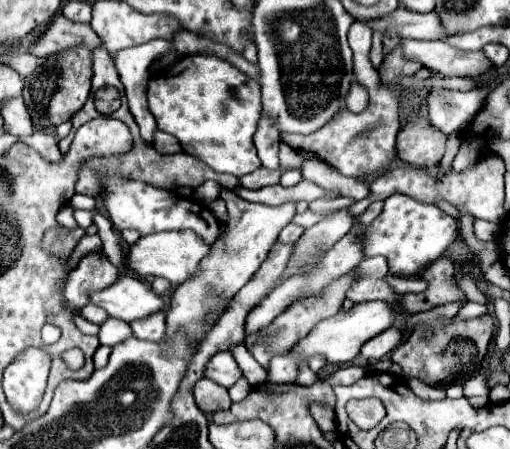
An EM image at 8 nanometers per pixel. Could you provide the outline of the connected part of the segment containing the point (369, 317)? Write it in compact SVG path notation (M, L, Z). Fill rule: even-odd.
M382 301L356 303L348 311L342 309L334 317L322 319L320 323L316 323L316 327L310 331L310 335L306 335L304 339L300 339L300 343L296 343L296 347L292 347L292 351L288 351L286 355L272 357L270 365L268 365L268 381L270 383L296 383L296 377L300 373L298 371L300 365L308 363L316 355L324 357L328 363L346 363L346 361L352 361L358 355L362 343L366 343L374 335L382 333L384 329L392 327L394 321L396 321L396 317L398 317L398 313L394 313Z

